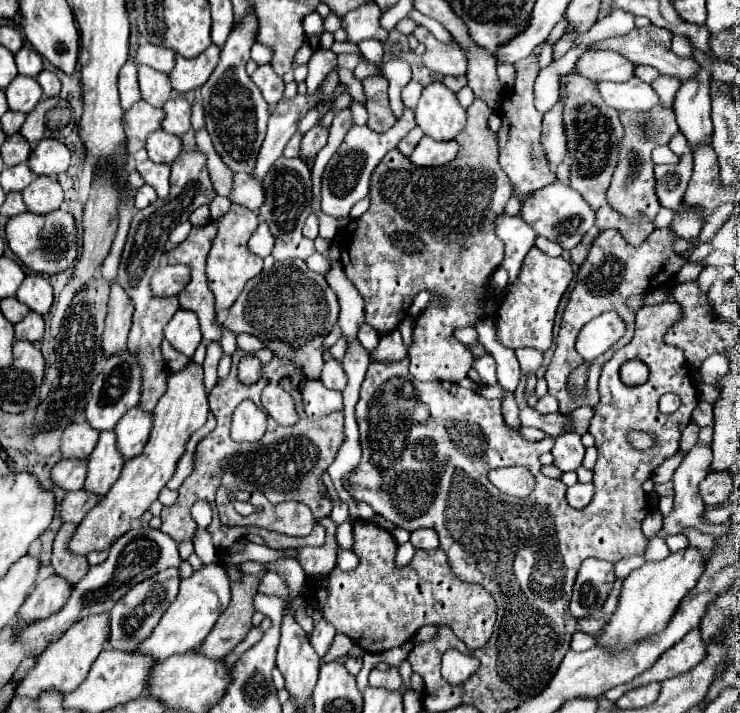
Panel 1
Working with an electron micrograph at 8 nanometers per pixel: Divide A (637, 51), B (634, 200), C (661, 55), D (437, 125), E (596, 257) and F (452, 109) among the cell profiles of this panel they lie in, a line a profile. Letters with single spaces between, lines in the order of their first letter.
A C
B
D F
E

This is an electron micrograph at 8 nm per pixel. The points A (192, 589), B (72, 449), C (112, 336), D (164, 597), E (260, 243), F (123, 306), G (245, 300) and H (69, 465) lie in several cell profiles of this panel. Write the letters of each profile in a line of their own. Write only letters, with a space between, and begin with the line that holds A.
A
B
C F
D
E
G
H

